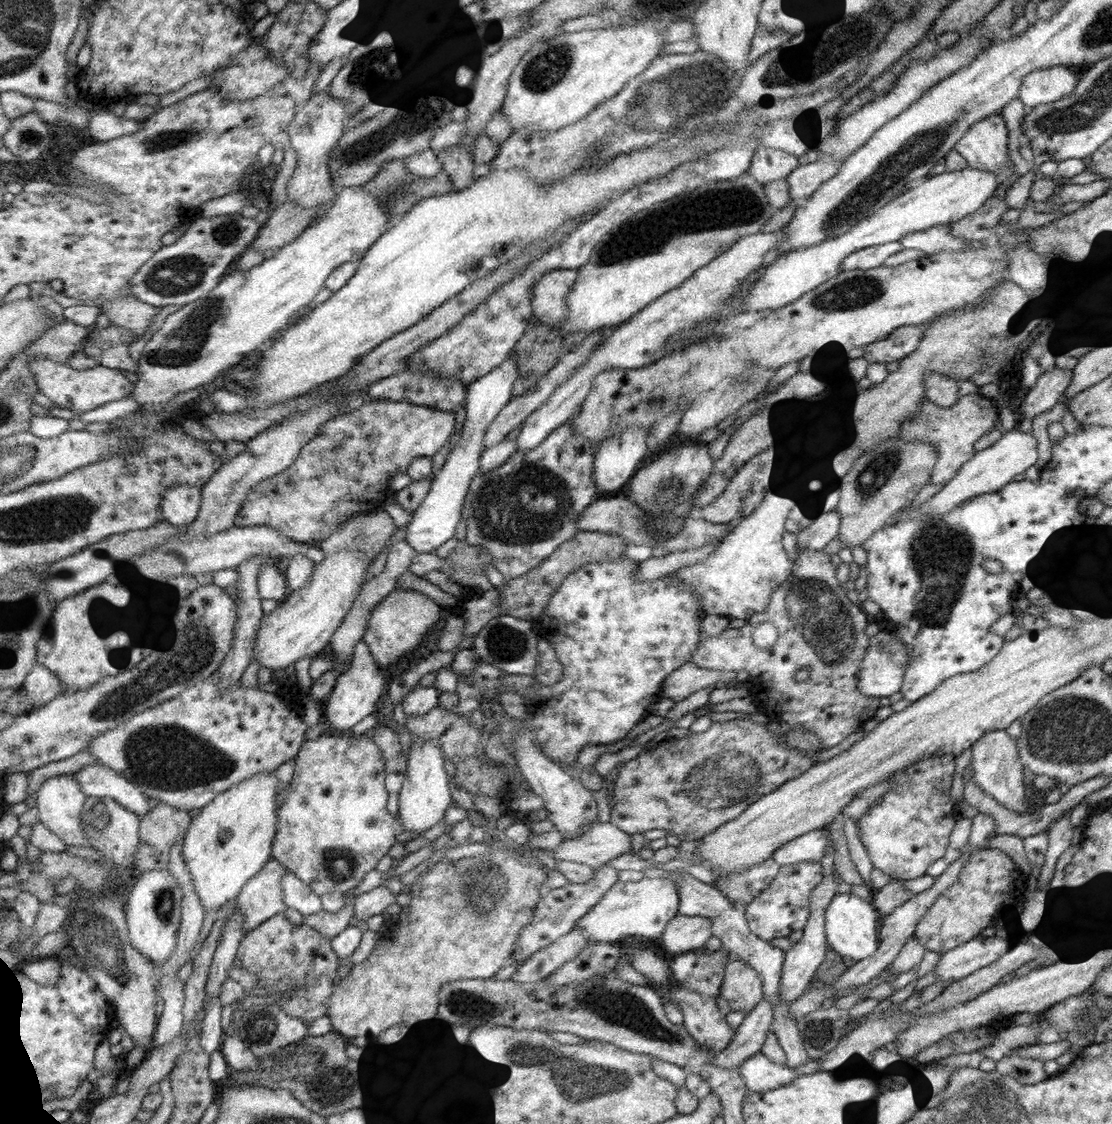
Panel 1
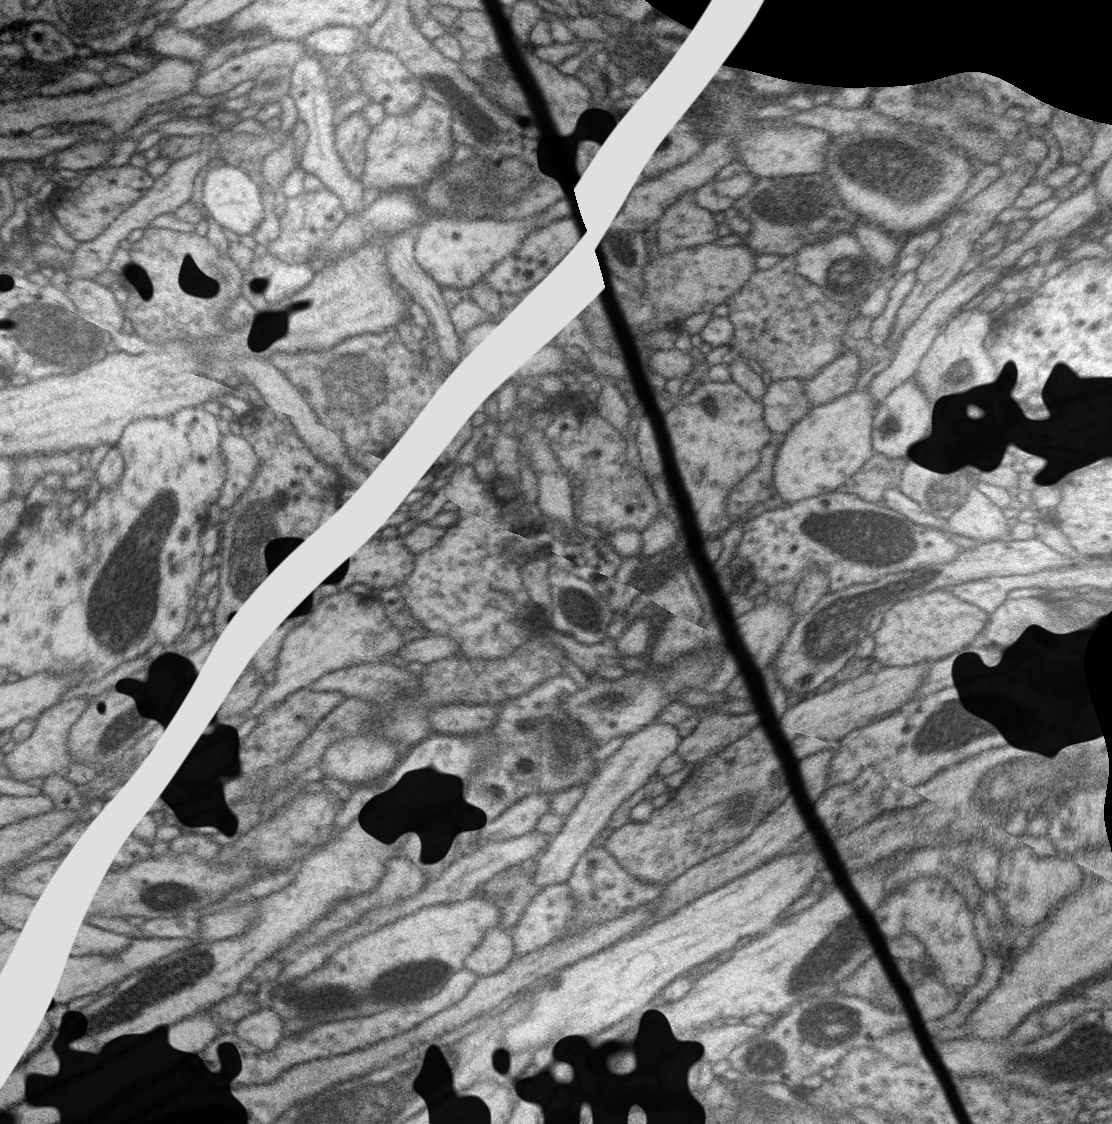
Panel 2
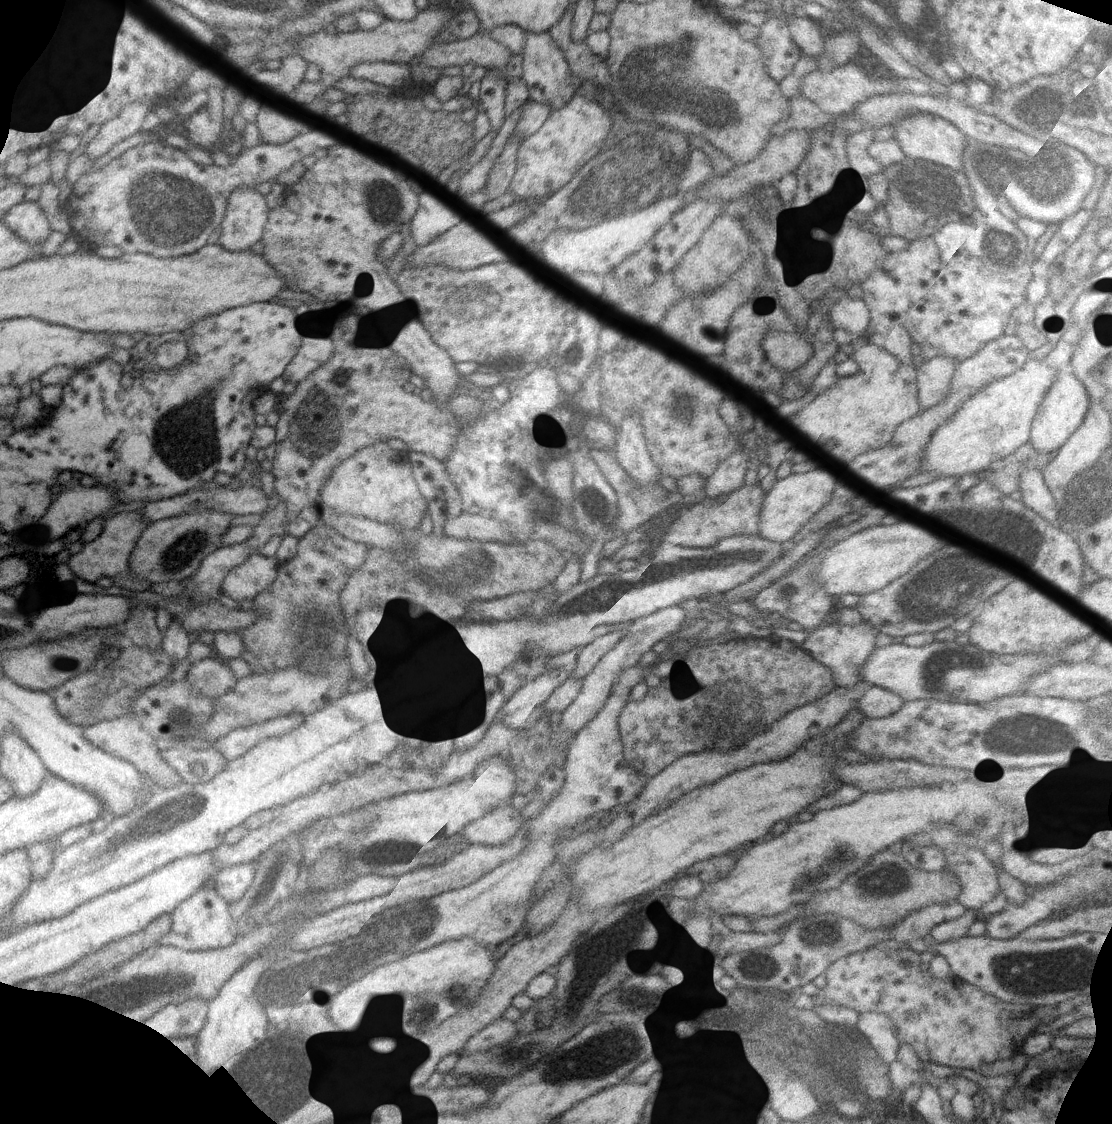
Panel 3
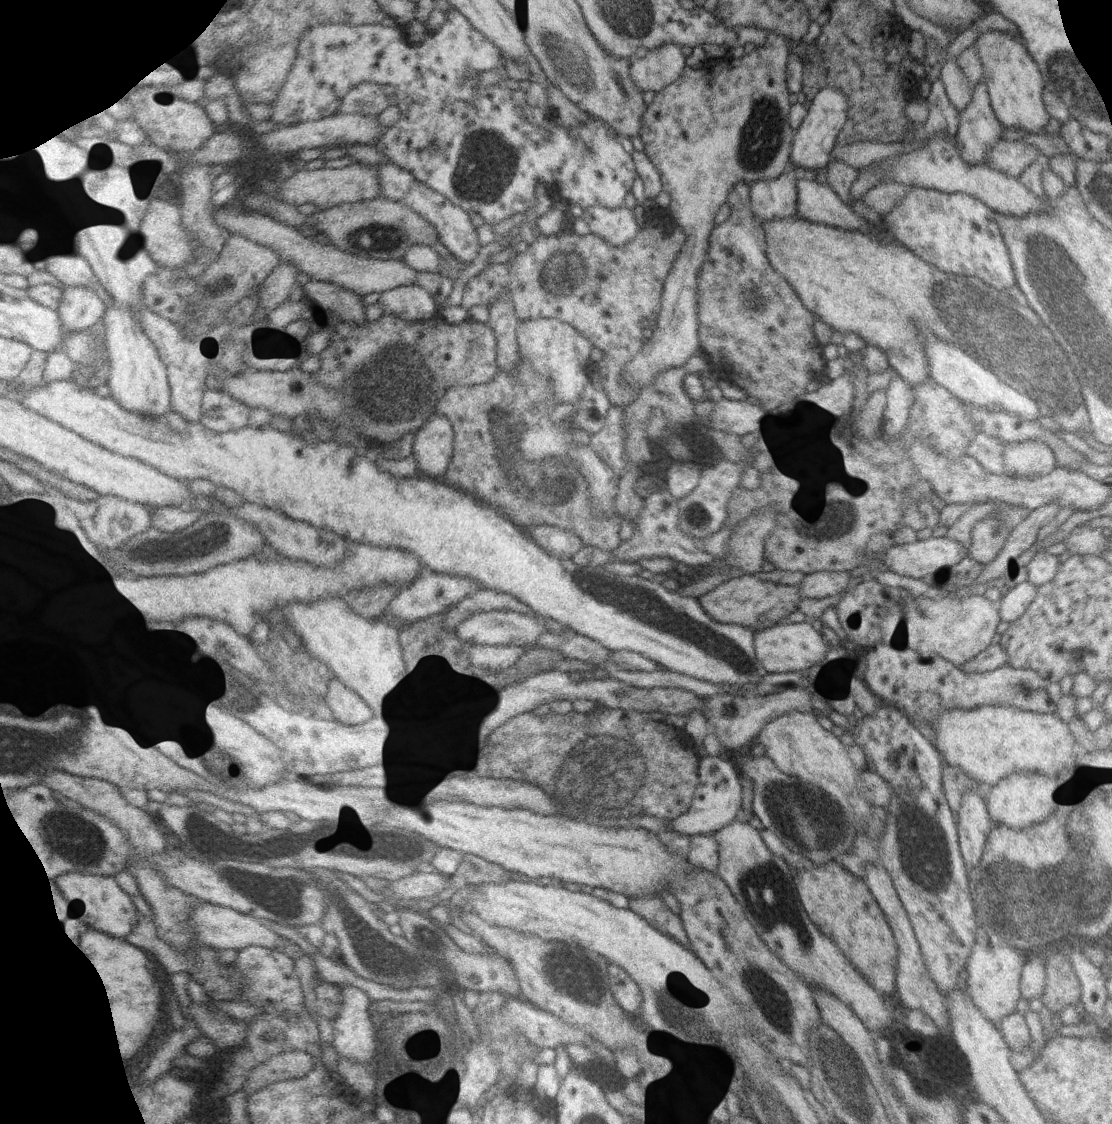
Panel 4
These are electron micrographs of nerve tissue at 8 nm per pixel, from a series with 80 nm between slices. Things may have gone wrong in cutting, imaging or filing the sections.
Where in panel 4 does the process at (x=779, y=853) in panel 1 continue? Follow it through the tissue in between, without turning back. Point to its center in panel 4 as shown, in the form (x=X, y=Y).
(x=768, y=200)

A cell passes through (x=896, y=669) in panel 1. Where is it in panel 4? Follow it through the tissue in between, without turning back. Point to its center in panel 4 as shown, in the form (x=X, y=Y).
(x=618, y=226)

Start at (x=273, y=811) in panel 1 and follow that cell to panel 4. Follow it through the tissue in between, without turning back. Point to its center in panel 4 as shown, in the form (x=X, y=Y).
(x=985, y=741)

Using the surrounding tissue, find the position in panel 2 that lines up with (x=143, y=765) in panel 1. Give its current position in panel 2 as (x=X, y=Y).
(x=892, y=533)

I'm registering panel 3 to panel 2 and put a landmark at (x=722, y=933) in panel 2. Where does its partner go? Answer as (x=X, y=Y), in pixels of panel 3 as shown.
(x=718, y=834)

